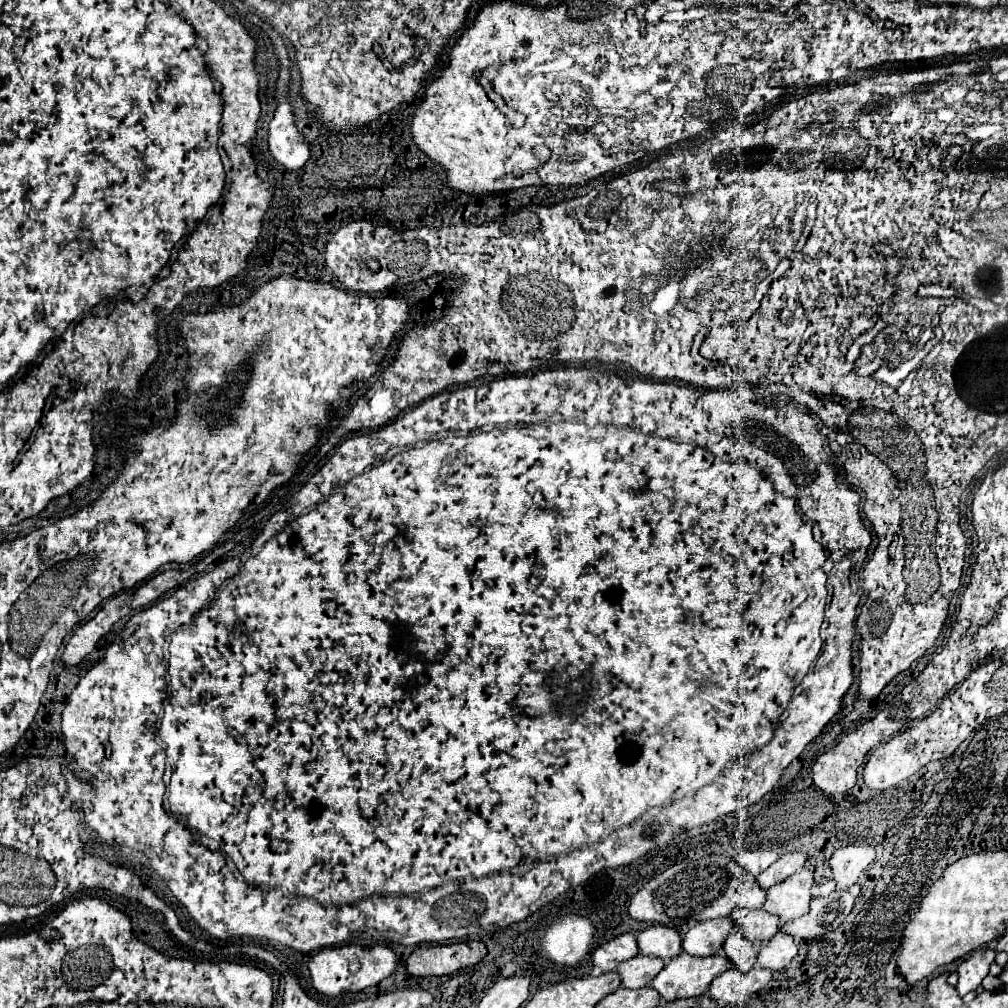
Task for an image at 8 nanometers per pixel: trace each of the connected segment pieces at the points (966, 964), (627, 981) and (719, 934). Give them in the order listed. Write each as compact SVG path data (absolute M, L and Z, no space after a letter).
M980 948L976 952L972 952L960 966L958 966L958 994L960 996L966 996L968 992L976 990L982 980L988 976L988 970L990 970L990 964L994 962L994 956L996 952L992 948Z
M634 956L626 962L622 962L616 972L622 978L622 986L624 988L644 988L650 986L652 978L664 968L664 962L652 956Z
M716 918L716 920L706 920L698 922L692 926L684 940L682 940L682 950L692 954L692 956L714 956L722 954L722 944L726 936L730 934L734 922L730 918Z

